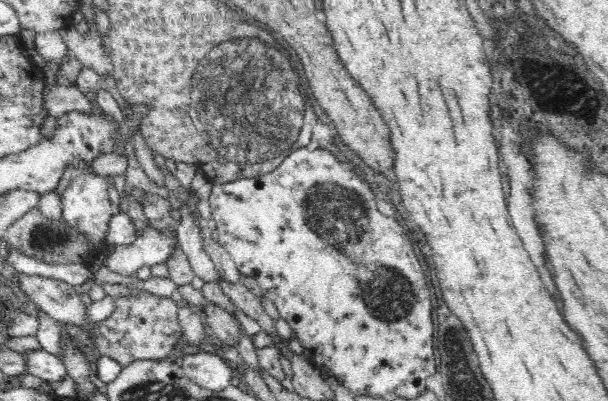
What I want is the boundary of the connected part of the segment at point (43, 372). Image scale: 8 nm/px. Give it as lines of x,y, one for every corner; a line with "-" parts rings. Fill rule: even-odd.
46,350
26,351
23,353
27,373
36,376
50,385
66,377
67,369
63,361

